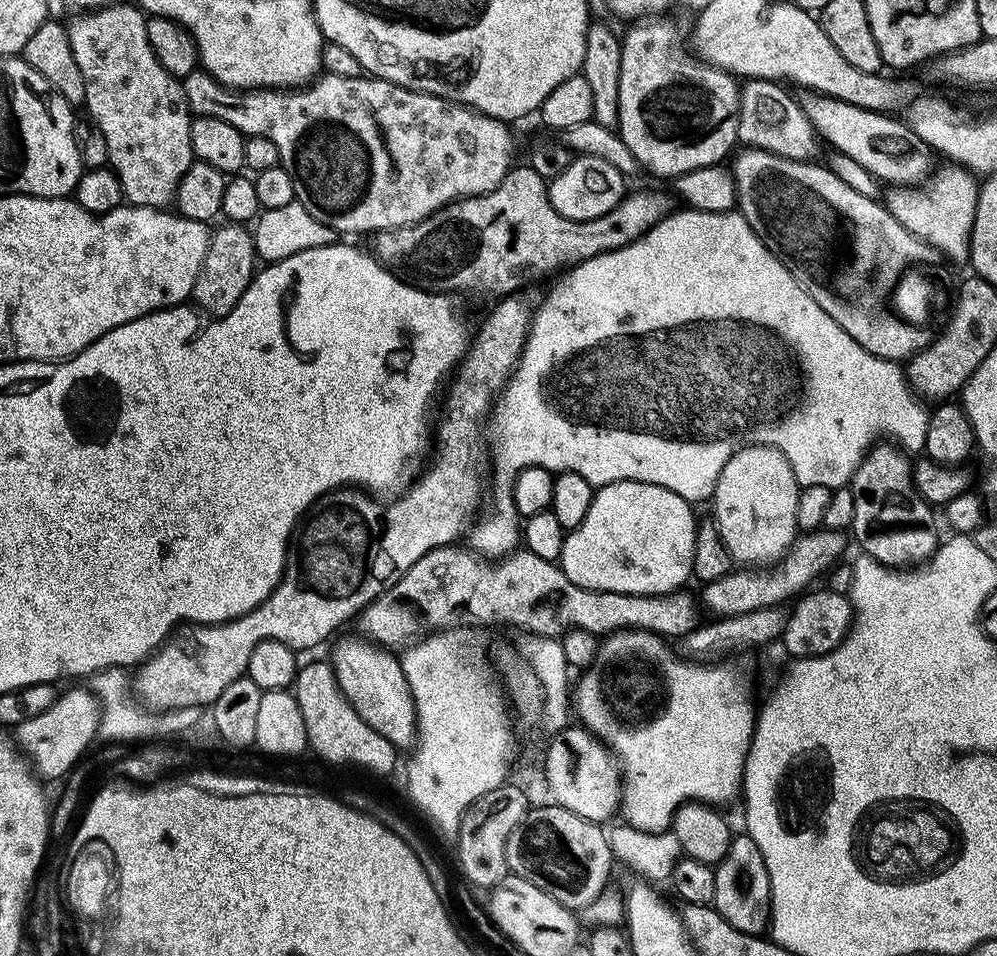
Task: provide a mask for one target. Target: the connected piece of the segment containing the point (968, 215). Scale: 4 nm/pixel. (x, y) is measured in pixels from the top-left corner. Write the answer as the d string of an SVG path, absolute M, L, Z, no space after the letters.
M959 164L937 167L930 179L920 186L892 186L883 193L888 213L923 244L936 249L945 261L967 265L972 255L972 227L980 197L977 177Z

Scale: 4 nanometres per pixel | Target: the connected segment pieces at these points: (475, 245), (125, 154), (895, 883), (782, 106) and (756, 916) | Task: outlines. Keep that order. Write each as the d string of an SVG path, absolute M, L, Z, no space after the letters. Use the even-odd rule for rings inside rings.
M531 166L513 167L504 181L486 194L468 196L465 200L445 206L420 224L375 233L371 237L371 255L393 276L415 282L419 287L436 294L473 292L476 296L503 298L523 293L523 288L528 288L555 272L563 273L583 260L616 252L633 244L674 211L671 195L668 197L664 192L629 191L620 204L610 210L610 214L602 214L602 218L593 220L571 220L562 218L562 214L554 210L548 200L548 185L549 181L542 179Z
M109 3L106 8L98 8L90 12L86 12L75 17L73 24L67 25L68 37L70 38L70 50L74 50L74 62L78 62L78 70L82 70L82 78L86 82L86 98L84 104L92 117L91 123L102 134L102 138L106 138L106 150L108 151L108 164L113 172L115 172L118 182L120 183L120 191L123 199L129 205L138 208L159 208L167 209L173 203L176 195L176 187L181 178L186 174L186 170L193 162L192 147L190 146L190 126L193 117L188 110L188 99L184 97L184 85L177 77L172 76L158 62L158 58L154 54L154 50L150 50L150 42L146 38L146 26L148 20L145 13L141 11L135 3L132 4L116 4Z
M881 796L865 805L864 809L857 813L856 820L853 820L852 833L849 837L849 859L852 860L853 867L856 867L856 872L864 876L864 879L868 879L869 883L878 884L880 888L911 888L930 885L933 880L940 880L940 877L951 873L953 868L956 868L956 864L964 858L967 845L968 837L965 836L960 820L936 800L931 800L928 796ZM920 816L934 820L946 832L948 844L940 858L936 858L934 862L924 862L920 858L920 856L926 856L926 850L922 850L922 844L920 844L920 832L916 834L918 838L914 838L914 840L912 838L910 840L894 838L892 844L886 846L886 850L882 844L878 844L882 858L872 858L874 856L872 840L874 840L874 832L878 830L878 826L890 822L890 824L894 824L894 828L900 828L904 824L916 822L916 818L920 818Z
M772 80L743 81L740 88L740 110L736 113L736 138L741 145L772 152L788 160L811 161L816 152L818 137L805 116L803 107L783 92L781 85Z
M747 834L733 835L728 857L724 859L722 864L715 865L715 870L712 904L716 913L724 916L726 922L730 922L730 926L734 926L734 930L742 930L751 936L761 935L769 927L772 918L772 887L770 886L770 874L766 870L764 855L762 850L758 850L758 842L754 842L751 836Z

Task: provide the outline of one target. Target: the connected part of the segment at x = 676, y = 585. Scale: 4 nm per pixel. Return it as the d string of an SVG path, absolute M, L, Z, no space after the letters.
M619 480L613 484L601 484L595 489L590 510L586 510L582 526L571 529L565 535L558 563L570 582L595 592L666 596L670 592L681 591L687 585L684 583L693 575L698 521L696 522L692 508L693 505L678 494L650 482Z

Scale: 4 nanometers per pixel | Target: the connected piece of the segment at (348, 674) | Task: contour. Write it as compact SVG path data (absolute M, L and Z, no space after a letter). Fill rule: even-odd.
M340 640L330 655L330 663L338 678L342 694L358 710L362 722L366 722L382 738L397 748L404 750L417 739L416 703L412 701L410 686L402 670L399 659L389 649L381 648L370 640ZM393 656L393 657L392 657ZM412 740L412 741L411 741Z

